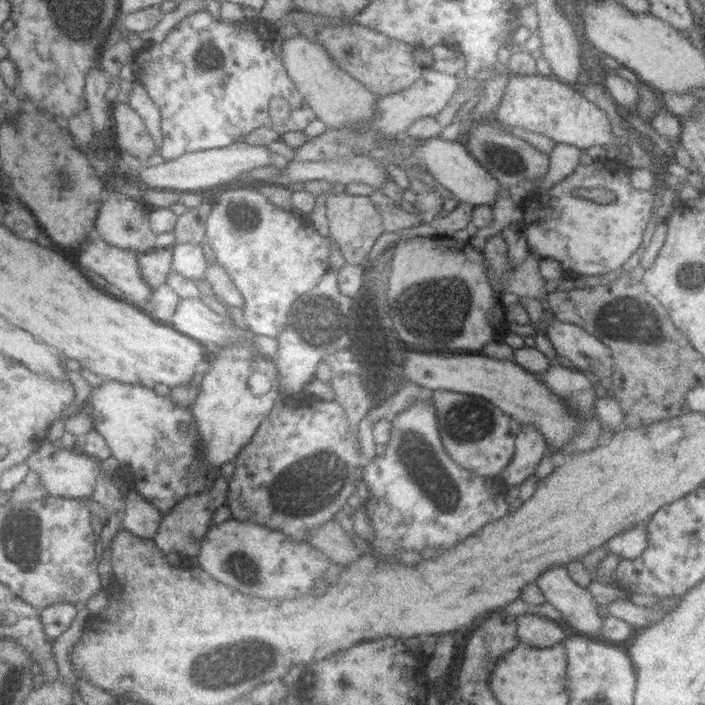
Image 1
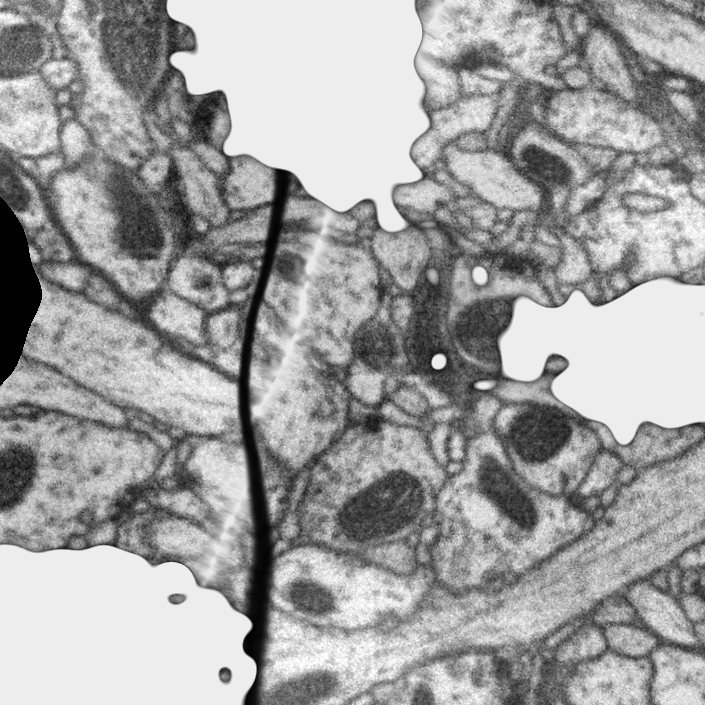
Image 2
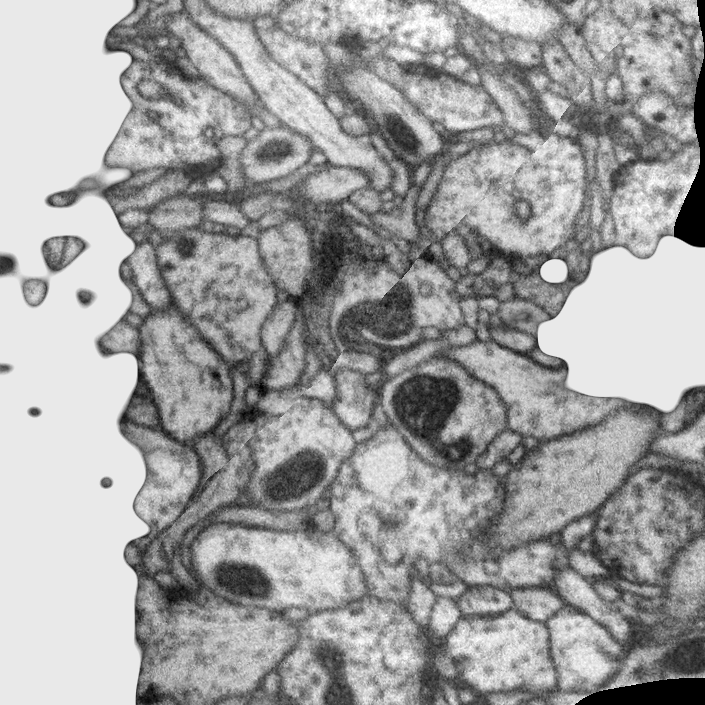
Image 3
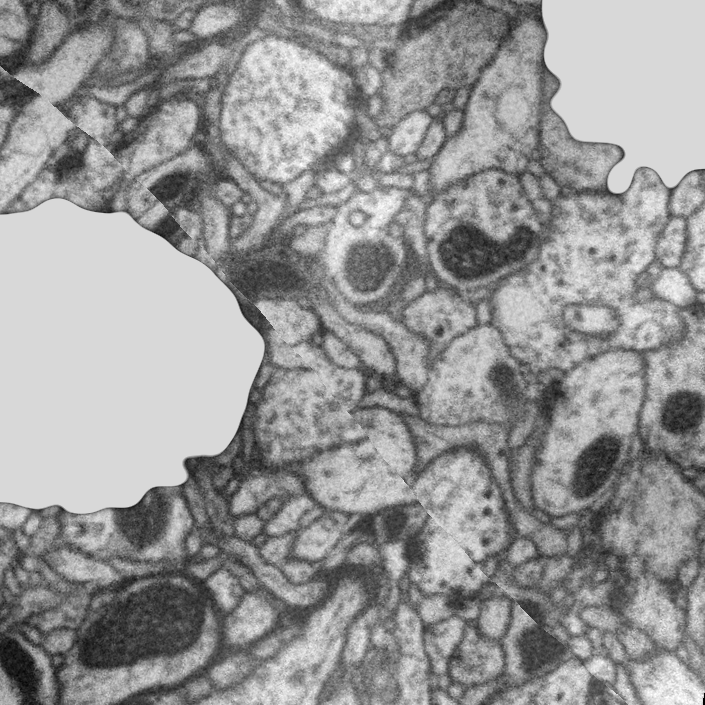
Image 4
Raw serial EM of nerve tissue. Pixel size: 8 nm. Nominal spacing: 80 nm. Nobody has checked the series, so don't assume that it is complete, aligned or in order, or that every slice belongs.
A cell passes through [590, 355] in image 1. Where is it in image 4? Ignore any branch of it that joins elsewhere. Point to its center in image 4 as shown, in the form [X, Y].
[406, 136]

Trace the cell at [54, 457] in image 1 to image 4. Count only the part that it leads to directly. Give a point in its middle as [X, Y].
[492, 619]

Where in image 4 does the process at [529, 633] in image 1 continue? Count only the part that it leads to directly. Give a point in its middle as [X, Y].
[687, 195]

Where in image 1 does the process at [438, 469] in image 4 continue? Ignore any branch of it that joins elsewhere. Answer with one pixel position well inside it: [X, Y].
[156, 442]

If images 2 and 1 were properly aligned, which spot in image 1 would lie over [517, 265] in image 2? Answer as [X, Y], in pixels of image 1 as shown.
[459, 249]

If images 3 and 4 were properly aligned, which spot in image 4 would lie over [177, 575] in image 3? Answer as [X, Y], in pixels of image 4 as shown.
[569, 534]

